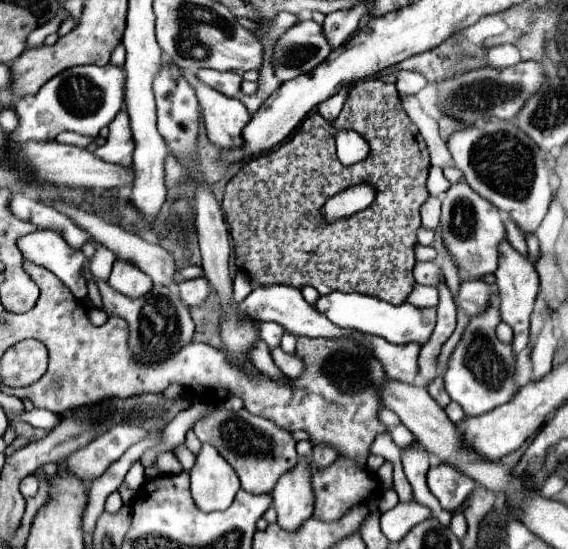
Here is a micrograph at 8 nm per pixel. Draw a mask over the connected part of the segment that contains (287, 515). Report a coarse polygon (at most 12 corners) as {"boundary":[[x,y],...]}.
{"boundary":[[308,459],[272,491],[278,525],[296,531],[312,515]]}

